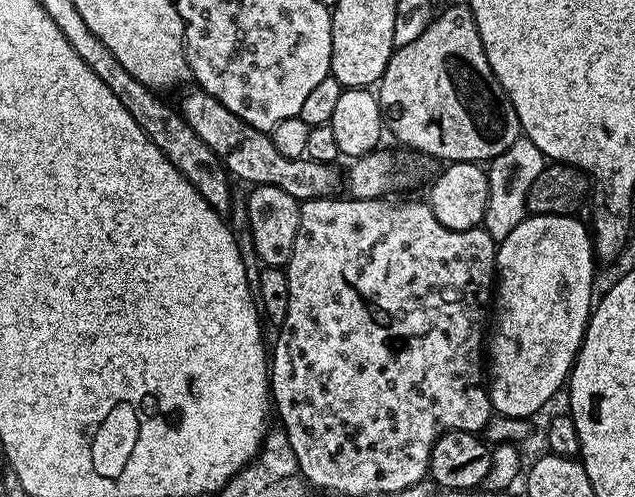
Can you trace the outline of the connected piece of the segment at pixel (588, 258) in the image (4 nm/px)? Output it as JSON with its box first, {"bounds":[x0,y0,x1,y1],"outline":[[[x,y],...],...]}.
{"bounds":[487,214,598,419],"outline":[[[529,214],[497,247],[497,265],[495,267],[495,313],[491,318],[491,337],[487,342],[487,389],[489,399],[497,414],[505,417],[532,419],[557,394],[557,389],[566,385],[573,361],[581,350],[581,341],[585,338],[585,329],[589,315],[595,305],[593,294],[593,273],[598,263],[593,253],[593,236],[588,225],[580,222],[580,217],[571,214]]]}

